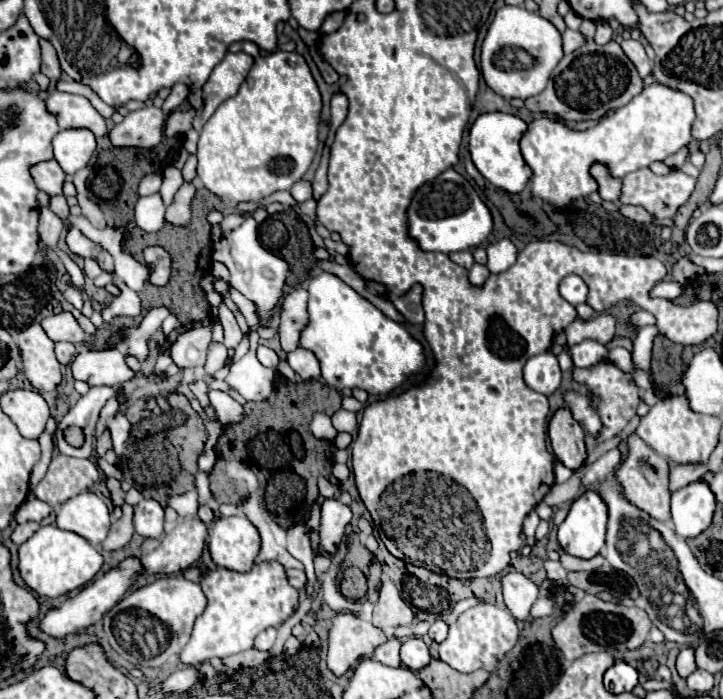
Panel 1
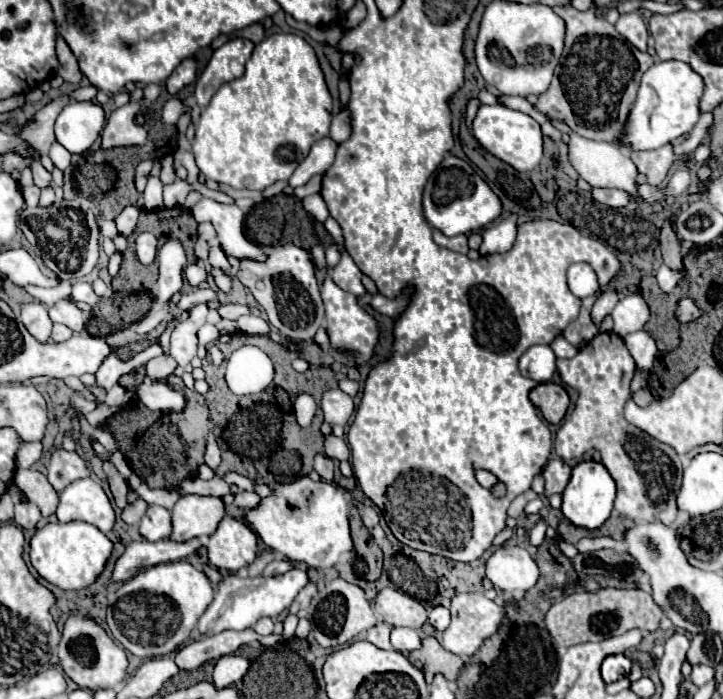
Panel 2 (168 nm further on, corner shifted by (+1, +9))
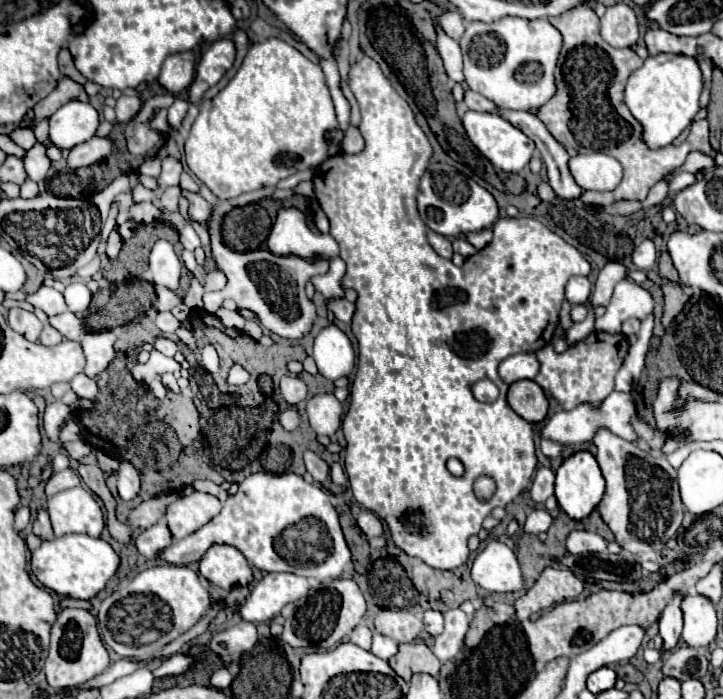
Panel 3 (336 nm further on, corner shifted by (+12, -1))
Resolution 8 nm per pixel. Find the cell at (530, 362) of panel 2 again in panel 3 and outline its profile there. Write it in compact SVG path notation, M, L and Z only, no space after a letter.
M518 353L518 355L510 355L500 363L498 375L504 383L510 385L520 379L534 379L538 369L540 369L540 363L534 357L534 353Z

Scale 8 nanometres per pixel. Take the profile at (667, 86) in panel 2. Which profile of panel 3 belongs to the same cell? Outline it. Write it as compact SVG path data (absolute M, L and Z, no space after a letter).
M680 53L648 55L642 67L632 71L624 89L624 101L632 111L632 115L642 123L644 127L642 137L648 147L658 149L670 145L692 123L694 115L700 111L702 89L704 79L698 61L688 55Z

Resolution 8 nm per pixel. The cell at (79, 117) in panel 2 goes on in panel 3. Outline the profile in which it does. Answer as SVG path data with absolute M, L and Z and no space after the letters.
M72 101L50 117L50 139L60 149L88 141L98 127L98 111L90 103Z

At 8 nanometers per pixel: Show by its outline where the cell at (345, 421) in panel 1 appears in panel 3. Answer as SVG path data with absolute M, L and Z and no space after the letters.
M314 395L308 399L308 419L318 435L334 435L342 423L342 403L332 395Z

